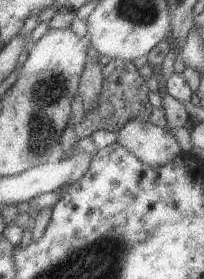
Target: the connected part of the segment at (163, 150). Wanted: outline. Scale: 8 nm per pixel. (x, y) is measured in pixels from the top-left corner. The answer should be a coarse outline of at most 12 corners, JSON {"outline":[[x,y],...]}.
{"outline":[[129,120],[116,143],[148,166],[182,154],[149,121]]}

